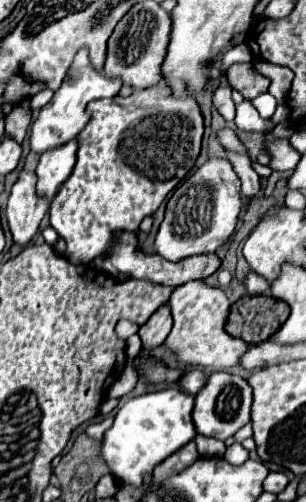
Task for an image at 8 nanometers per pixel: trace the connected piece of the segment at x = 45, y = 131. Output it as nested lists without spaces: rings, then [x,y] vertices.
[[[81,48],[75,54],[75,60],[71,62],[67,78],[61,82],[61,88],[55,92],[51,102],[41,108],[41,112],[37,114],[37,118],[31,124],[31,134],[29,134],[31,150],[33,152],[45,152],[49,148],[57,148],[57,146],[65,144],[67,140],[75,138],[85,128],[85,124],[89,120],[87,104],[95,98],[113,98],[119,94],[119,90],[121,90],[121,80],[119,78],[107,78],[103,72],[95,70],[91,66],[87,48]]]

